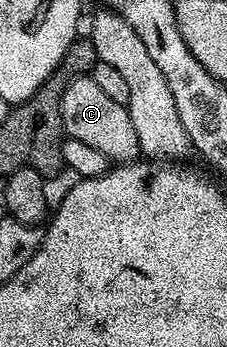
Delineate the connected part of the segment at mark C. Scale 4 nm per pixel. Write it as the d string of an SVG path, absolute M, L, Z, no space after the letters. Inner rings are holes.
M93 76L74 78L64 88L60 104L62 129L65 137L81 140L92 148L104 152L114 164L129 164L139 157L140 140L136 140L136 128L132 128L132 116L126 107L116 104L96 85Z

